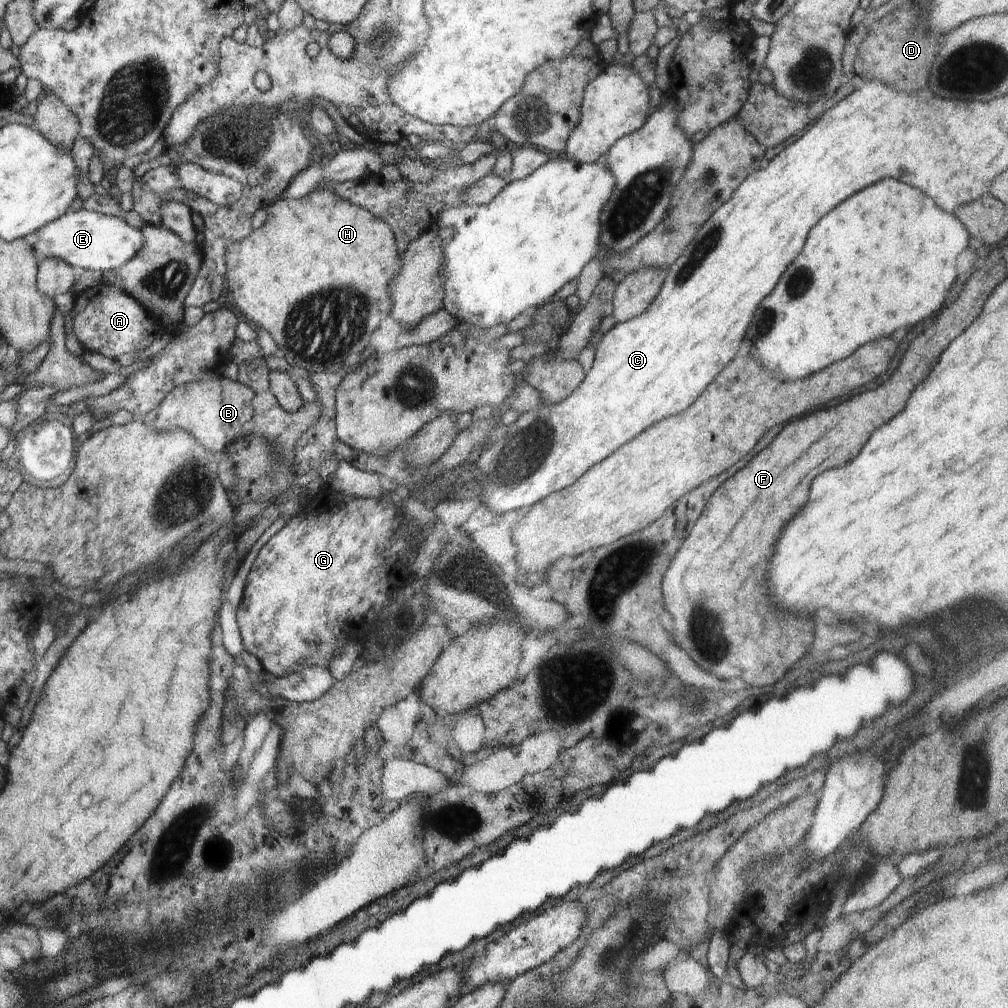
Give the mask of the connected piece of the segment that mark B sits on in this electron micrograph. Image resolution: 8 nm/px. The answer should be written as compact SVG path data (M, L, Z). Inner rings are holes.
M219 371L208 380L192 381L173 388L159 404L158 415L152 424L158 430L174 428L189 432L202 446L220 452L234 443L243 429L251 425L254 391L240 381L232 381Z

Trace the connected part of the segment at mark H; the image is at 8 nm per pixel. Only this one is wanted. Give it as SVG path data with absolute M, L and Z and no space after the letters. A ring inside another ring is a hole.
M319 188L298 198L280 198L264 209L268 213L266 224L244 240L229 244L225 252L225 287L232 293L236 312L254 328L261 326L270 332L279 348L276 355L284 356L292 366L314 373L330 364L358 361L369 346L370 336L393 307L388 282L400 272L402 262L392 229L367 208ZM344 298L368 302L368 308L344 308L340 304Z

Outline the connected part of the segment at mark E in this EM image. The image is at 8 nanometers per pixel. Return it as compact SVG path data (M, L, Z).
M68 210L58 220L45 224L37 230L38 241L32 245L37 258L56 257L73 267L85 270L100 270L105 273L123 267L143 251L144 235L140 228L132 227L122 217L105 215L96 211Z

